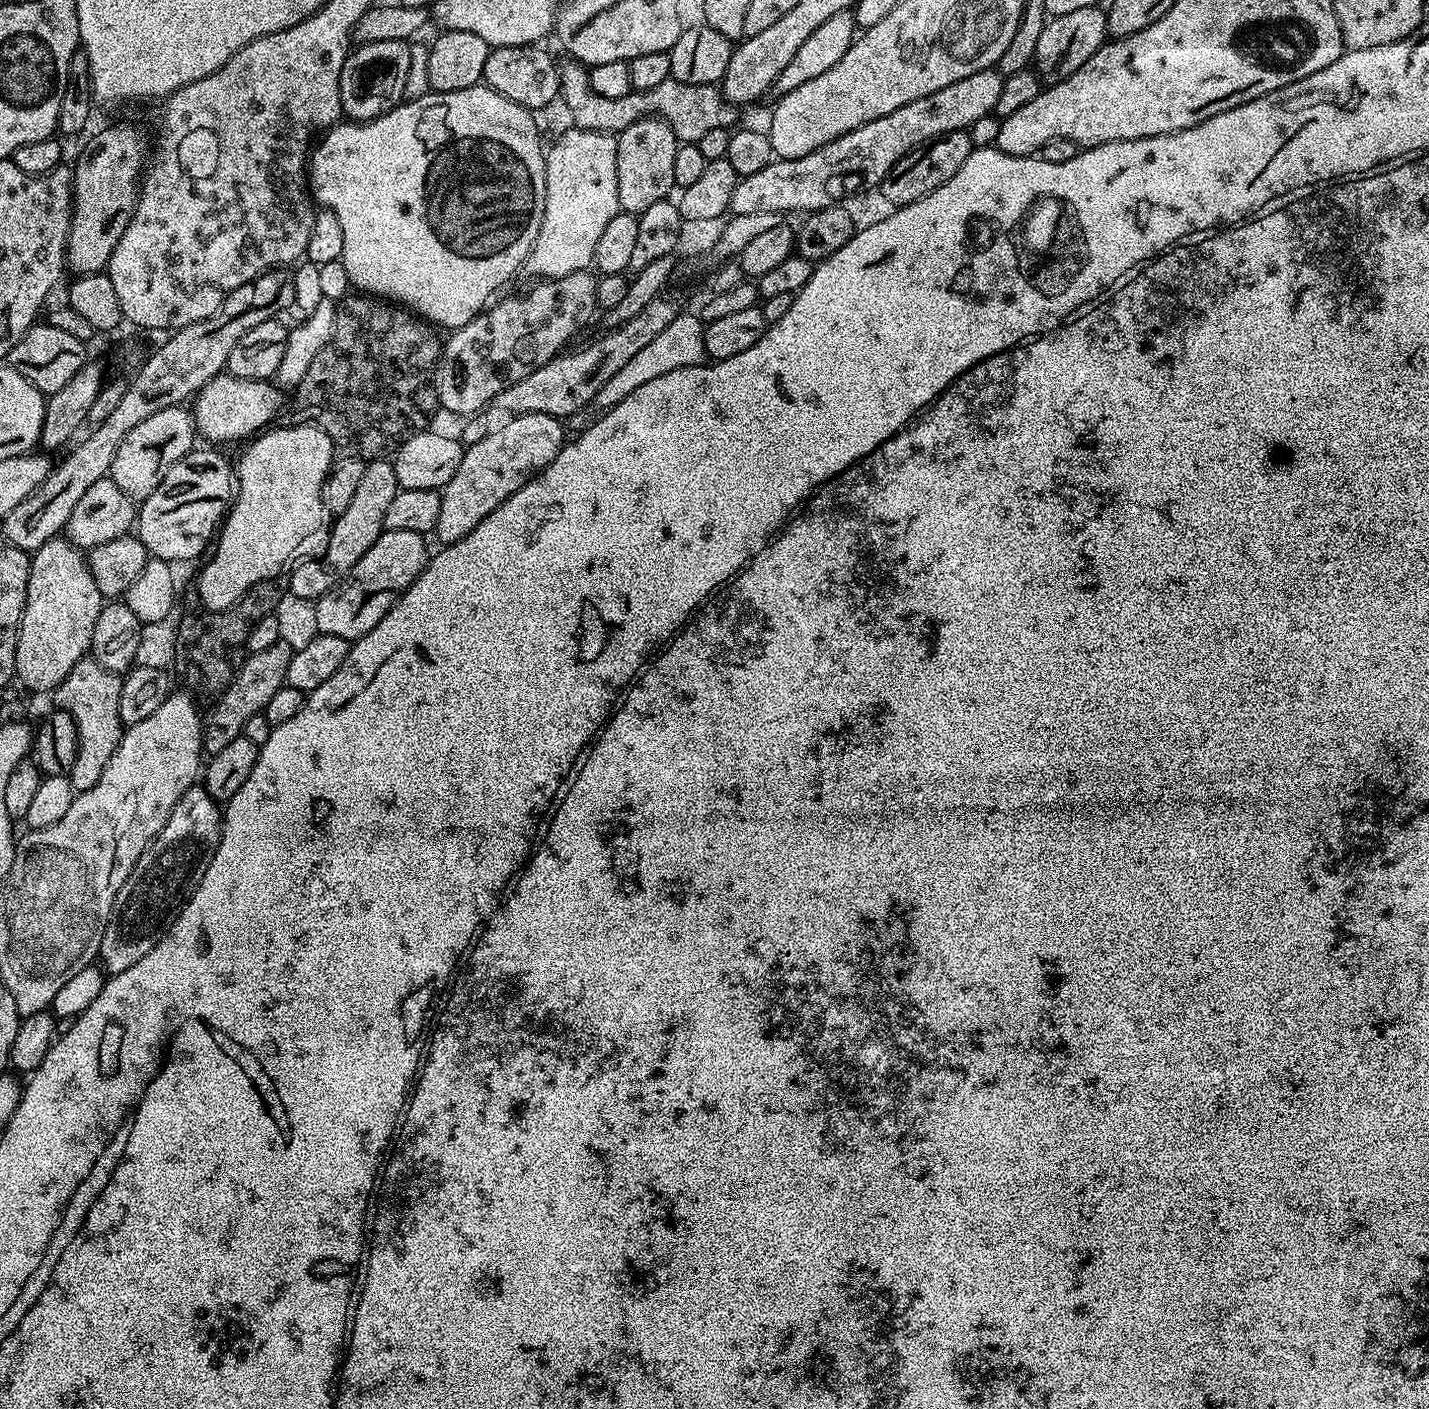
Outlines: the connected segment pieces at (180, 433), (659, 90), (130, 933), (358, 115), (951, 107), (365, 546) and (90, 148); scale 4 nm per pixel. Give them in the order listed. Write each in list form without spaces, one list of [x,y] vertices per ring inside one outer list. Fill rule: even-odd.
[[[187,407],[163,408],[158,414],[150,414],[150,418],[138,422],[126,438],[122,438],[122,446],[118,446],[118,454],[114,454],[114,462],[110,466],[108,476],[133,502],[143,502],[158,490],[158,482],[166,478],[170,466],[181,460],[186,453],[193,451],[197,443],[198,433],[196,421],[192,419]]]
[[[568,62],[568,65],[560,68],[559,99],[564,100],[569,114],[572,115],[571,123],[575,127],[619,134],[634,122],[645,120],[648,116],[659,116],[667,122],[670,130],[674,130],[680,144],[694,144],[698,138],[702,138],[702,134],[707,134],[710,130],[731,129],[737,123],[737,105],[725,102],[717,85],[687,84],[670,78],[654,86],[654,90],[633,90],[626,94],[626,98],[602,98],[602,94],[594,94],[594,90],[590,90],[587,71],[576,62]]]
[[[204,787],[187,788],[182,798],[178,798],[174,810],[170,810],[170,818],[166,818],[166,826],[162,826],[160,833],[148,843],[147,850],[140,855],[134,870],[130,870],[126,882],[122,882],[114,898],[114,906],[104,922],[98,957],[99,963],[104,963],[105,973],[115,974],[130,970],[130,966],[134,966],[138,958],[146,958],[146,954],[150,954],[154,945],[164,937],[164,933],[176,921],[176,916],[198,886],[202,874],[208,869],[210,858],[214,858],[214,850],[220,841],[221,823],[221,805]]]
[[[399,40],[361,43],[356,47],[349,51],[340,75],[342,113],[352,122],[377,120],[404,100],[406,74],[410,70],[410,44],[407,40]]]
[[[995,67],[982,70],[978,74],[970,74],[970,78],[962,78],[958,82],[950,82],[950,86],[942,86],[942,90],[934,90],[934,94],[926,94],[926,98],[918,98],[918,102],[906,102],[906,106],[898,106],[894,114],[886,114],[882,118],[874,118],[874,122],[866,122],[866,126],[858,126],[814,150],[797,160],[773,159],[766,170],[758,170],[758,174],[737,179],[734,194],[730,198],[731,215],[756,214],[758,211],[780,211],[785,214],[800,212],[807,214],[828,208],[831,204],[840,204],[845,197],[860,189],[871,189],[878,186],[890,174],[893,166],[910,150],[929,144],[934,138],[951,132],[963,132],[978,118],[995,113],[998,98],[1002,95],[1004,77]]]
[[[388,458],[367,461],[350,506],[346,506],[346,510],[342,510],[342,514],[331,521],[330,531],[327,533],[328,545],[319,553],[318,558],[301,559],[287,573],[290,590],[288,592],[293,597],[311,602],[331,592],[352,569],[354,562],[358,562],[358,558],[362,558],[362,554],[366,554],[366,550],[370,550],[370,546],[374,546],[374,542],[378,542],[378,538],[386,531],[384,526],[386,510],[390,502],[394,502],[397,491],[395,463]]]
[[[132,124],[104,128],[80,152],[72,168],[72,221],[66,264],[76,276],[104,272],[126,230],[142,191],[142,173],[150,156],[144,132]]]

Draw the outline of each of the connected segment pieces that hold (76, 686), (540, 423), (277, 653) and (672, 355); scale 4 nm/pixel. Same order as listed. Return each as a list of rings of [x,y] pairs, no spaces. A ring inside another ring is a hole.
[[[91,658],[76,663],[74,670],[70,670],[70,674],[66,674],[64,681],[54,690],[55,707],[61,712],[68,712],[70,718],[74,718],[78,730],[78,754],[67,775],[73,793],[90,790],[90,786],[94,786],[94,782],[102,778],[106,762],[114,758],[114,750],[118,750],[122,735],[118,694],[122,694],[121,673],[106,670],[97,660]]]
[[[526,414],[522,418],[514,418],[514,422],[508,423],[503,430],[482,438],[482,442],[467,445],[462,462],[458,462],[458,470],[454,470],[454,478],[450,478],[450,482],[440,492],[442,510],[438,514],[435,539],[440,539],[439,543],[445,545],[466,538],[466,534],[470,534],[470,530],[474,530],[474,526],[478,526],[482,518],[486,518],[499,504],[506,502],[506,498],[530,483],[564,447],[566,437],[560,424],[563,423],[550,414]]]
[[[284,640],[274,642],[274,646],[266,646],[266,650],[258,650],[245,655],[243,664],[236,671],[236,676],[230,682],[230,686],[221,692],[215,701],[216,709],[207,713],[202,724],[202,748],[208,756],[218,754],[234,738],[242,735],[246,722],[254,714],[264,711],[264,707],[278,694],[280,688],[286,684],[286,670],[290,670],[290,658],[293,648]]]
[[[681,311],[680,315],[674,318],[674,322],[670,322],[670,326],[666,326],[666,330],[662,330],[662,334],[654,338],[654,342],[638,350],[638,354],[634,354],[634,358],[630,358],[630,362],[626,362],[626,366],[622,366],[622,370],[618,370],[618,374],[614,374],[614,378],[610,378],[610,382],[606,382],[602,390],[598,390],[595,407],[607,410],[622,402],[622,398],[630,398],[630,394],[634,394],[638,386],[654,378],[662,378],[662,374],[670,374],[670,370],[682,370],[682,366],[705,363],[704,325],[705,321],[701,320],[695,311]]]

